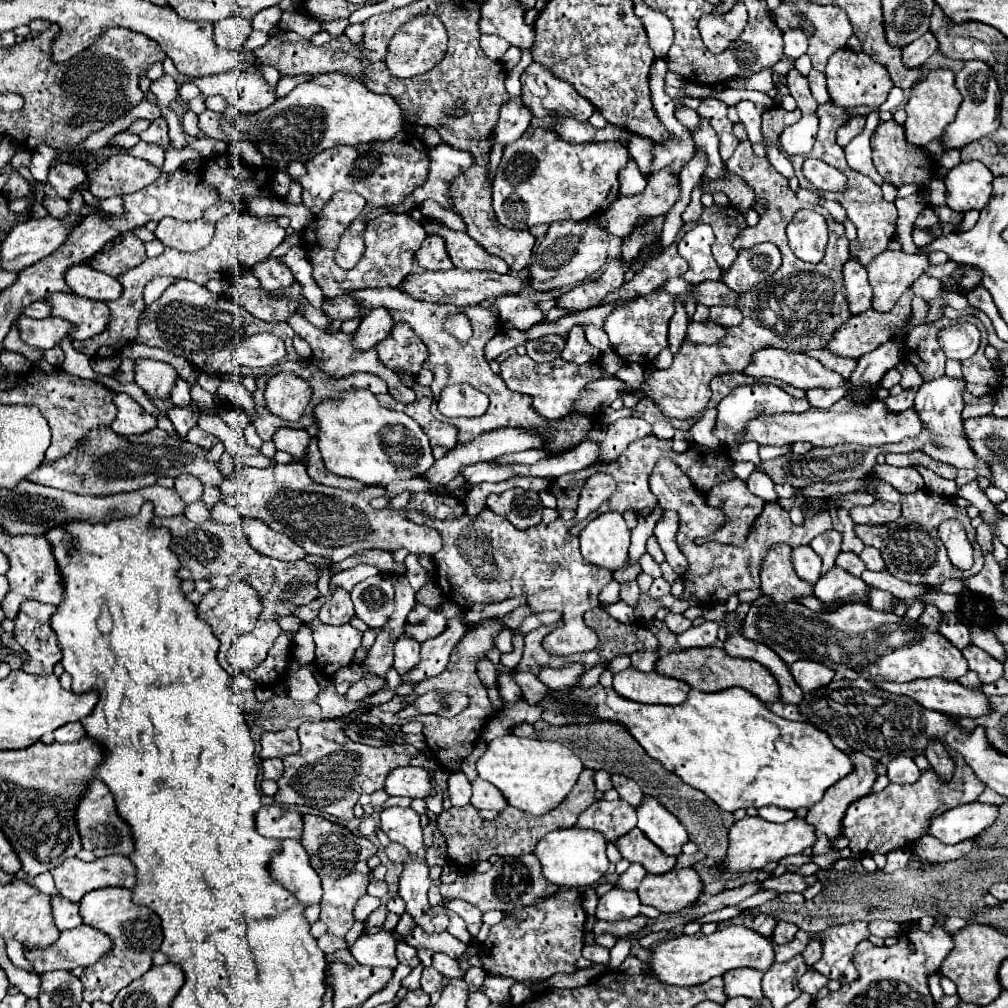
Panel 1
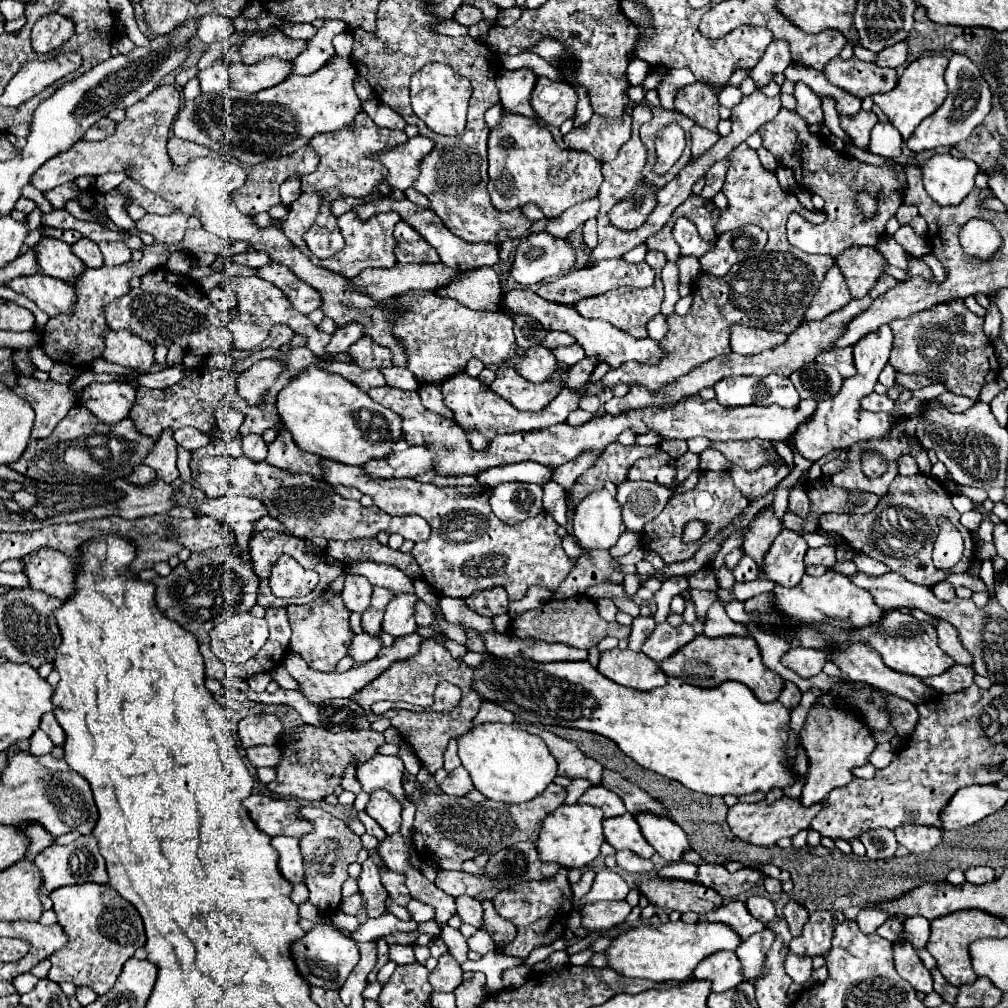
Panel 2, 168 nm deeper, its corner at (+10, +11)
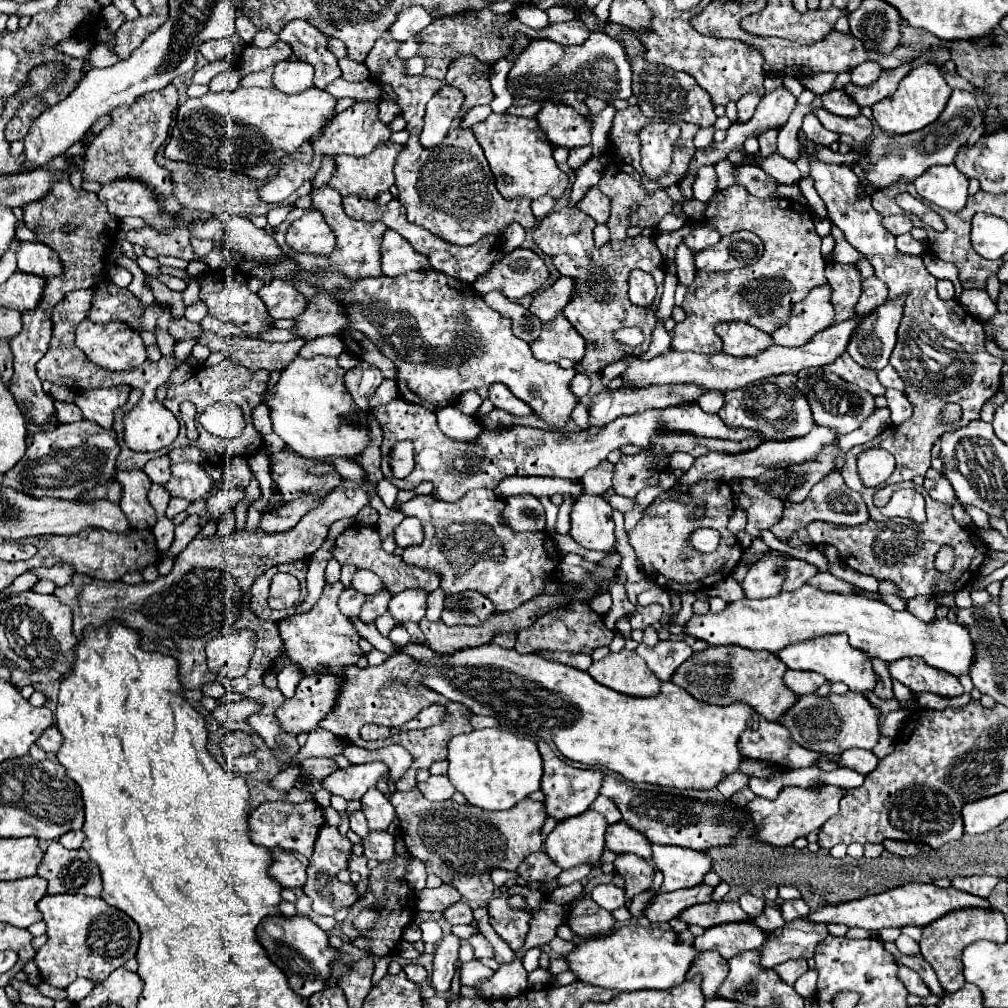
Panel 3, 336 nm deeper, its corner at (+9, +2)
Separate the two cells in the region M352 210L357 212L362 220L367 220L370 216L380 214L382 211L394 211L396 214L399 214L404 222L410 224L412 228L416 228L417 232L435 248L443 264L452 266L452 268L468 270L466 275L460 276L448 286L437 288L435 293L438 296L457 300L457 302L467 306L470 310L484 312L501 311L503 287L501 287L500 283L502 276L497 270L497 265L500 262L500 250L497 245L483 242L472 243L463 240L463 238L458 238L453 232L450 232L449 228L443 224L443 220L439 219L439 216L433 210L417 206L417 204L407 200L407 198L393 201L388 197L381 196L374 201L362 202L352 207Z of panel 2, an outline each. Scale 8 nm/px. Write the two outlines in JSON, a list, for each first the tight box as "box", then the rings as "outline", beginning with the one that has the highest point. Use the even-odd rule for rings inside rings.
[{"box":[352,196,500,271],"outline":[[[381,196],[374,201],[362,202],[361,204],[352,207],[352,210],[357,212],[362,220],[367,220],[370,216],[380,214],[382,211],[394,211],[401,216],[404,222],[410,224],[412,228],[416,228],[417,232],[435,248],[435,251],[439,254],[440,261],[443,262],[443,264],[452,266],[452,268],[460,268],[468,271],[482,267],[497,268],[497,265],[500,262],[500,250],[497,245],[483,242],[472,243],[463,240],[463,238],[458,238],[453,232],[450,232],[449,228],[443,224],[443,220],[439,219],[439,216],[437,216],[433,210],[417,206],[417,204],[413,204],[413,202],[407,200],[407,198],[393,201],[388,197]]]},{"box":[435,267,503,312],"outline":[[[482,267],[475,268],[466,272],[466,275],[460,276],[457,280],[451,282],[448,286],[437,288],[435,293],[438,296],[448,297],[452,300],[467,306],[470,310],[484,311],[484,312],[499,312],[502,307],[502,293],[503,287],[501,287],[500,279],[501,274],[497,268],[494,267]]]}]

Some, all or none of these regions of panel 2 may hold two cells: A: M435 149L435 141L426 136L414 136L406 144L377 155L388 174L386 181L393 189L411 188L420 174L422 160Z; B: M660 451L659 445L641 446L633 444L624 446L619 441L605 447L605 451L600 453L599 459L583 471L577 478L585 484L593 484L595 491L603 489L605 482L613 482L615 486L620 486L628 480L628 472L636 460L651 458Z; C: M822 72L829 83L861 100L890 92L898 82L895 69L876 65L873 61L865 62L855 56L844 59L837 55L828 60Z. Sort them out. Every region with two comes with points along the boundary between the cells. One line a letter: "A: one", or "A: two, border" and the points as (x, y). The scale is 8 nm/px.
A: one
B: one
C: one

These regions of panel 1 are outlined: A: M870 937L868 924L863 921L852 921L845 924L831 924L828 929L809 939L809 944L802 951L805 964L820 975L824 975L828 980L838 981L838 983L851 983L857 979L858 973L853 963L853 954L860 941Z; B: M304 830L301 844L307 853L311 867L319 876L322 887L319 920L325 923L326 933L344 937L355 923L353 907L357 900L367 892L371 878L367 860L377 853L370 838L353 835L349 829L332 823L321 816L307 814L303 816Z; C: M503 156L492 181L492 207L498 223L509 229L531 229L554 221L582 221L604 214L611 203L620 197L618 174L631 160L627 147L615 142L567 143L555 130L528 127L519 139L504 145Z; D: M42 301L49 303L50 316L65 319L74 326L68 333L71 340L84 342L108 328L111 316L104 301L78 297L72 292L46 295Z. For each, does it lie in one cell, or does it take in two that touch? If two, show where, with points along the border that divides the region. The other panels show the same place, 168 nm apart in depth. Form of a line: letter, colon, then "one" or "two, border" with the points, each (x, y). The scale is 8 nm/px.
A: two, border (816, 936), (821, 943), (821, 954), (812, 967)
B: one
C: one
D: one

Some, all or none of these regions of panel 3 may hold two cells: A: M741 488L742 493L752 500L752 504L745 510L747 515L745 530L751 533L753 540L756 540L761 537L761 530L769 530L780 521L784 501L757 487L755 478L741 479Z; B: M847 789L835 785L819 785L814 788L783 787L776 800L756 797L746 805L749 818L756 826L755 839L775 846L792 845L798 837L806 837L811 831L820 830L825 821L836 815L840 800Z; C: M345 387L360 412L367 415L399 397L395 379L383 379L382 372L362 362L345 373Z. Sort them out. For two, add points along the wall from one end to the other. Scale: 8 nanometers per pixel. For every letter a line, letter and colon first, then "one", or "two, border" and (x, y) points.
A: one
B: one
C: two, border (383, 379), (368, 399), (371, 409)

